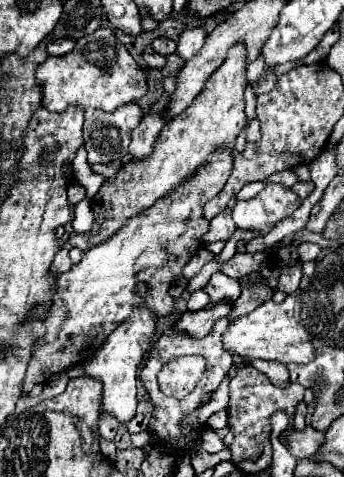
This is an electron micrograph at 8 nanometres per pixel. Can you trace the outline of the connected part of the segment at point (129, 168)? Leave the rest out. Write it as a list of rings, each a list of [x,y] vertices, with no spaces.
[[[238,41],[238,45],[230,47],[226,61],[216,69],[202,93],[186,107],[174,121],[168,121],[154,143],[154,153],[146,157],[146,161],[130,161],[126,163],[112,179],[106,179],[100,191],[90,201],[94,213],[94,225],[88,233],[70,233],[70,243],[78,249],[92,249],[98,243],[110,239],[130,217],[152,207],[162,195],[172,191],[184,179],[192,177],[198,167],[220,147],[234,149],[238,133],[246,127],[244,113],[244,89],[248,85],[246,79],[246,45]]]

